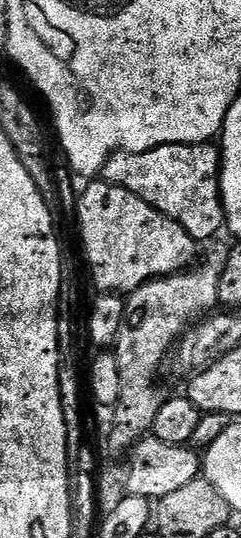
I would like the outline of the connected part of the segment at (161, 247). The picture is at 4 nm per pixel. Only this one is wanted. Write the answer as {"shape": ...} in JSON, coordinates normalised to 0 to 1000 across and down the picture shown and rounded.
{"shape":[[[386,336],[340,359],[320,377],[320,414],[336,420],[336,452],[353,457],[353,481],[369,487],[386,526],[419,545],[531,545],[635,519],[730,511],[805,487],[801,472],[822,459],[739,414],[710,411],[710,403],[660,396],[622,377],[560,366],[560,359],[432,336]]]}

